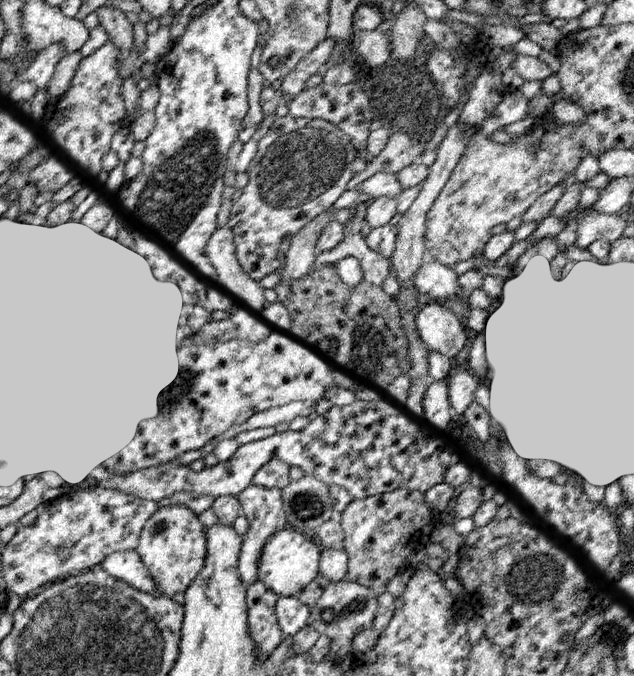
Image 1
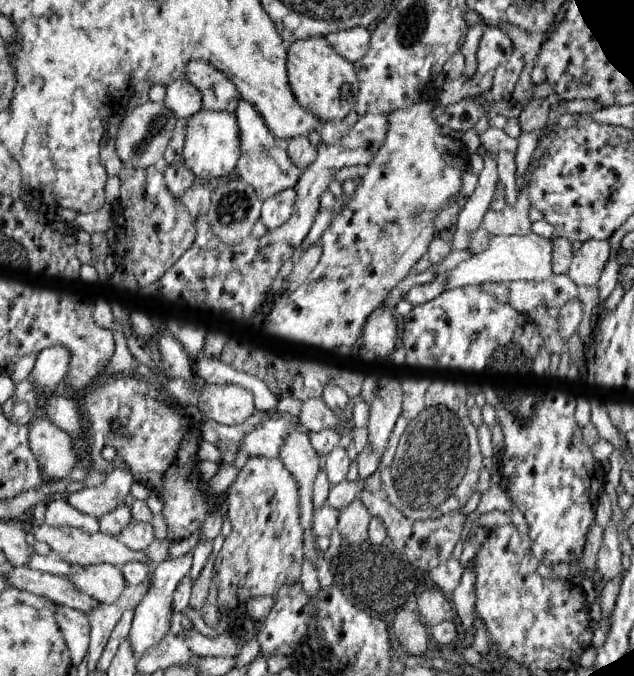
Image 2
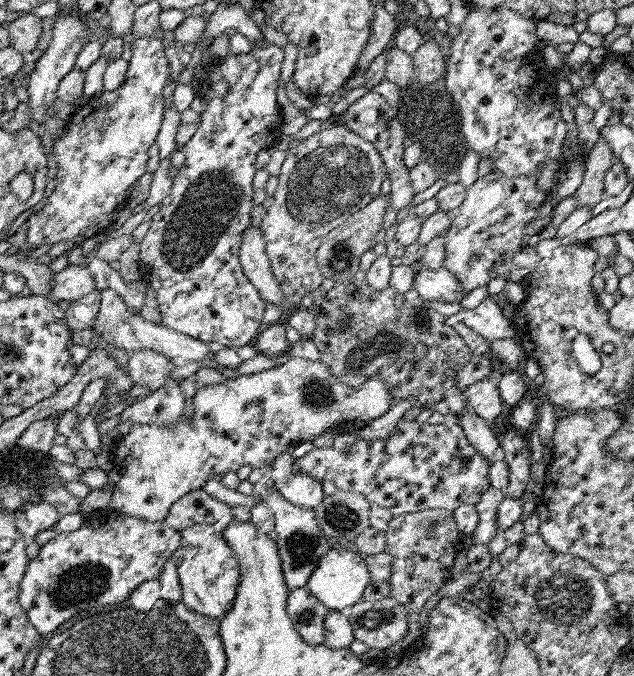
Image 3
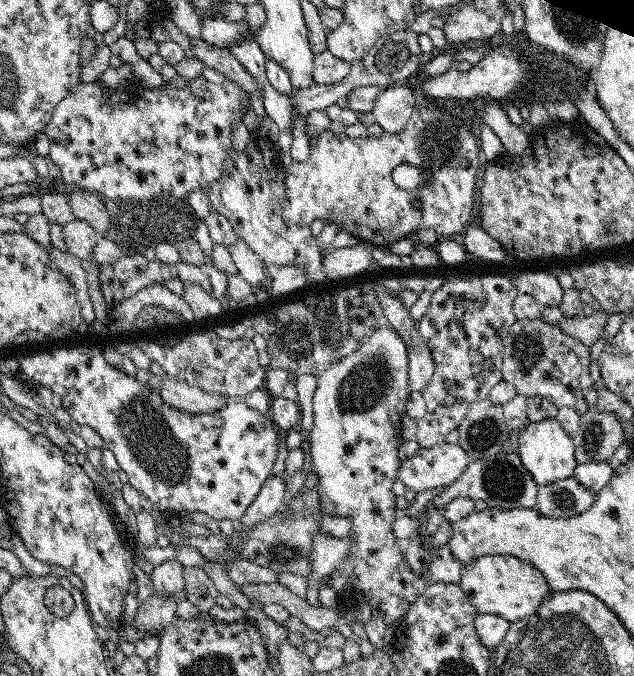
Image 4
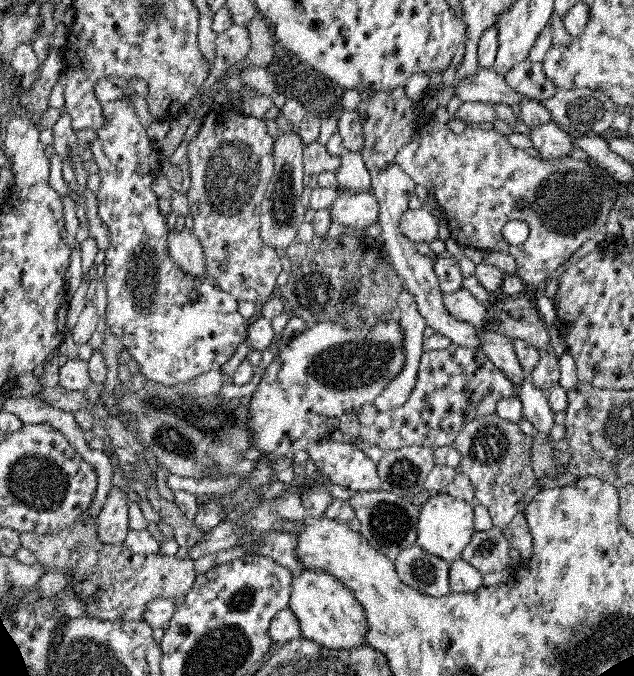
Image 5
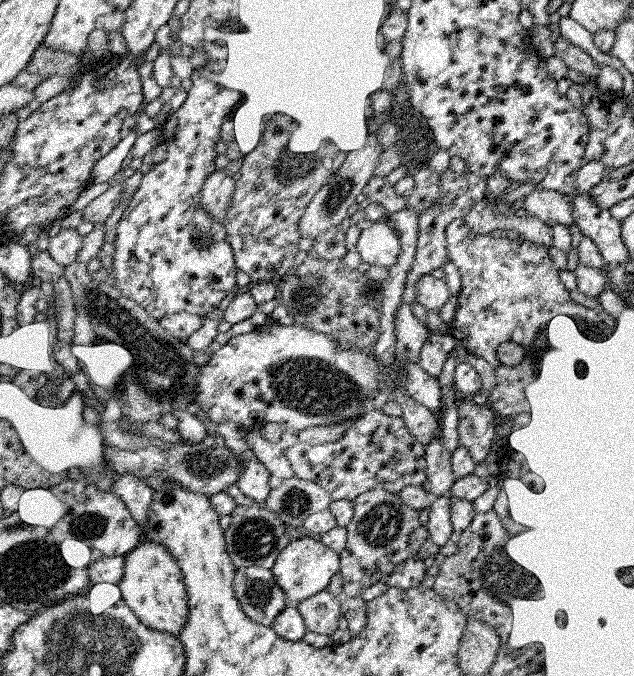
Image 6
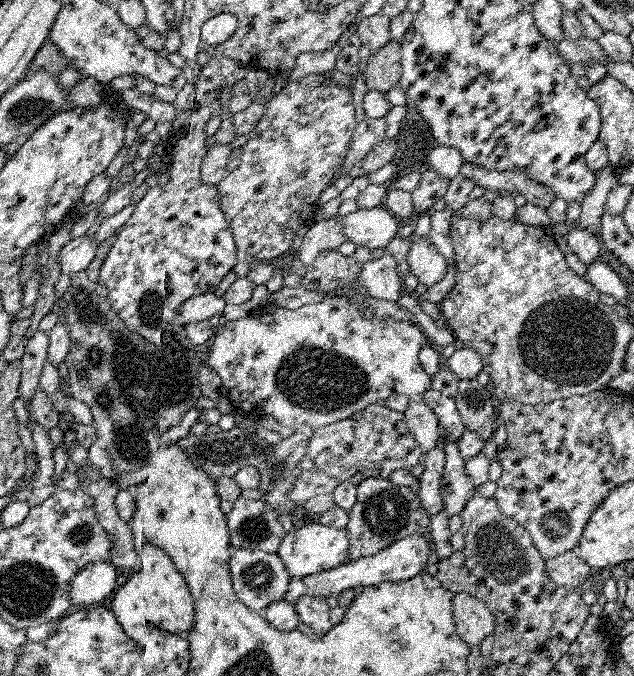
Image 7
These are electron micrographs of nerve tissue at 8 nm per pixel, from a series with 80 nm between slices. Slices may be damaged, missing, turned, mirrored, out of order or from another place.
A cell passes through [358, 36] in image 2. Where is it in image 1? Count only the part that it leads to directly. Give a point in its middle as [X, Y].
[130, 566]

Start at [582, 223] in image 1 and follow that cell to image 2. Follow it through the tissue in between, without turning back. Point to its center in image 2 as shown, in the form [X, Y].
[102, 619]

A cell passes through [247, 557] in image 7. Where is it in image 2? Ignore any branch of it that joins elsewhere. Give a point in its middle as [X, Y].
[216, 94]

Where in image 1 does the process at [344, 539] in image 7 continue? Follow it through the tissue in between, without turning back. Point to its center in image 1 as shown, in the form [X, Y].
[288, 562]

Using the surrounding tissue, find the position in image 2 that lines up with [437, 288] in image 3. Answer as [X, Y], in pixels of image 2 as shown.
[283, 428]

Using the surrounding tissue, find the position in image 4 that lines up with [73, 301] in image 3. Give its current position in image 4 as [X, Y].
[185, 593]

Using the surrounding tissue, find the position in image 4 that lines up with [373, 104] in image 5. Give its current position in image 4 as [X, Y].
[224, 195]

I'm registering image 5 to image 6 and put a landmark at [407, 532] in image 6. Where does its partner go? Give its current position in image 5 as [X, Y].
[516, 439]

